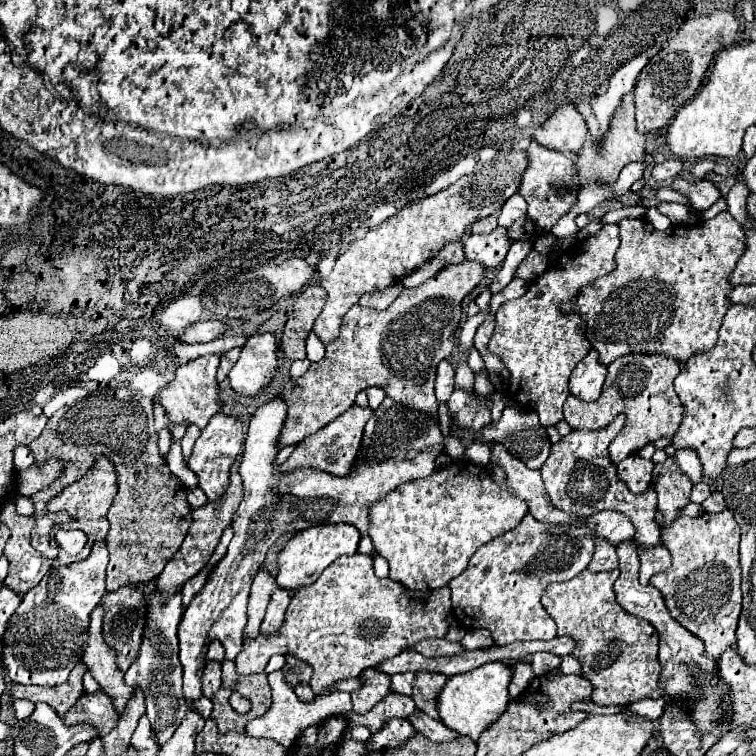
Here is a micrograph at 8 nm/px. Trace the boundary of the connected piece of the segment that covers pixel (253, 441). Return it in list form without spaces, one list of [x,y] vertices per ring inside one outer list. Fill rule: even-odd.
[[[278,398],[258,408],[250,422],[244,444],[240,474],[244,480],[244,498],[232,518],[234,538],[226,556],[210,572],[202,590],[192,598],[178,628],[180,664],[184,672],[184,696],[192,702],[202,696],[202,668],[208,642],[218,638],[226,656],[240,652],[240,636],[246,626],[246,604],[252,578],[264,562],[268,548],[284,532],[300,532],[320,524],[352,524],[362,536],[368,536],[368,512],[374,500],[380,500],[390,490],[408,482],[408,478],[426,478],[436,468],[436,458],[446,452],[438,416],[406,414],[398,402],[384,398],[366,422],[362,450],[348,476],[336,478],[312,468],[300,468],[292,474],[282,474],[272,462],[278,450],[278,432],[286,420],[286,404]],[[394,412],[394,414],[392,414]],[[264,432],[264,436],[260,436]]]

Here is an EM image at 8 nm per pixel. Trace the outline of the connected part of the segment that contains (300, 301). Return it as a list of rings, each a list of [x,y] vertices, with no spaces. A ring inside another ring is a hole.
[[[310,284],[298,294],[294,308],[288,316],[288,322],[284,326],[282,342],[280,342],[286,358],[290,358],[290,360],[306,358],[304,340],[306,340],[308,332],[312,330],[314,320],[318,318],[324,304],[326,304],[326,292],[318,284]]]

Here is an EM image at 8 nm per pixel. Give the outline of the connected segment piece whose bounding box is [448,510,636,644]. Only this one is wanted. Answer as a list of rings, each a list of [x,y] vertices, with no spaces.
[[[602,510],[588,518],[584,526],[544,524],[532,514],[500,538],[484,544],[470,560],[468,568],[448,586],[452,590],[454,618],[464,628],[486,628],[494,644],[516,640],[552,640],[556,624],[540,604],[540,596],[550,582],[566,582],[588,566],[594,554],[592,538],[602,536],[610,544],[634,538],[636,528],[622,512]]]

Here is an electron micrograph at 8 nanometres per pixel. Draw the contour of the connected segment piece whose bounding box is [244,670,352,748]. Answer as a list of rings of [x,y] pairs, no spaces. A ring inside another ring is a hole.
[[[280,670],[268,674],[268,684],[272,688],[272,704],[264,716],[246,722],[246,726],[244,726],[246,736],[270,738],[270,740],[290,748],[302,728],[308,728],[310,724],[321,723],[326,716],[344,715],[352,709],[351,696],[347,692],[333,692],[328,696],[317,696],[312,703],[298,700],[294,696],[294,692],[284,692],[284,688],[276,688],[276,686],[284,686],[284,676]]]

